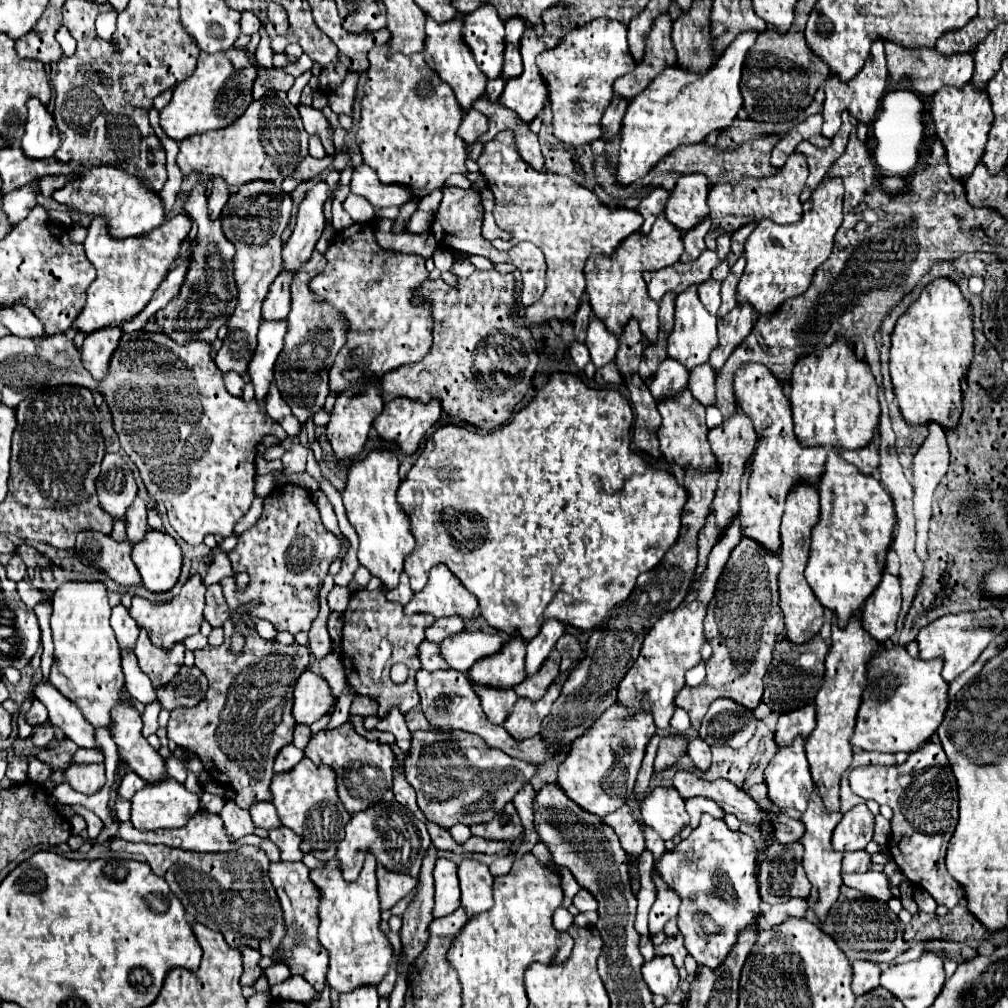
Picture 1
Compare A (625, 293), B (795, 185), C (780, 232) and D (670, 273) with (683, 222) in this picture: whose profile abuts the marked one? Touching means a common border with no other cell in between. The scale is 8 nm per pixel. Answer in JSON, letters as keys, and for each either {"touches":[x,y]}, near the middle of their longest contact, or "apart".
{"A":{"touches":[671,222]},"B":{"touches":[706,199]},"C":"apart","D":"apart"}

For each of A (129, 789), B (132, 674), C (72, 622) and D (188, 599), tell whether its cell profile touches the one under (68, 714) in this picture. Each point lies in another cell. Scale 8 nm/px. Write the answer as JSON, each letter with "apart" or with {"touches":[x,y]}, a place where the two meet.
{"A":"apart","B":"apart","C":{"touches":[73,703]},"D":"apart"}

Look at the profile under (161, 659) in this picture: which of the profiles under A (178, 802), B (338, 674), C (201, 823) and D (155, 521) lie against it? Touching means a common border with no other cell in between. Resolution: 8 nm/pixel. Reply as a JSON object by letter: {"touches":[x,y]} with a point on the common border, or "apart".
{"A":"apart","B":"apart","C":"apart","D":"apart"}

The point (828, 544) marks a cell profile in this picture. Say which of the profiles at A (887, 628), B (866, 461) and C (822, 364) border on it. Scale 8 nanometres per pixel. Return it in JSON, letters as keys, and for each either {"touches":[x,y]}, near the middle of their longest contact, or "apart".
{"A":{"touches":[871,592]},"B":{"touches":[863,472]},"C":{"touches":[834,447]}}

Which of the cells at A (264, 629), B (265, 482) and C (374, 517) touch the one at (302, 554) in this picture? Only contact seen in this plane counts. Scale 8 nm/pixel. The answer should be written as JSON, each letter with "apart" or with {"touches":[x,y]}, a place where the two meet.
{"A":{"touches":[268,620]},"B":{"touches":[270,491]},"C":"apart"}

